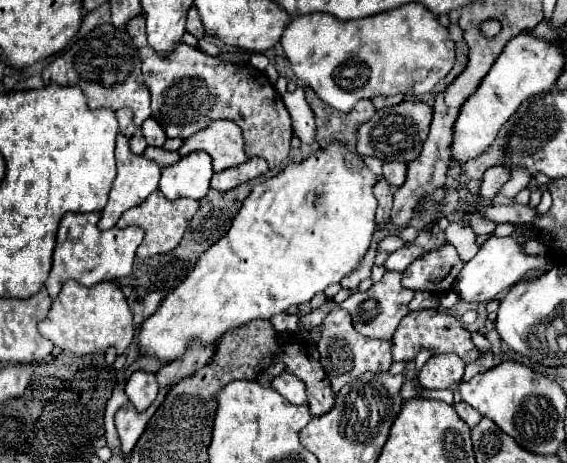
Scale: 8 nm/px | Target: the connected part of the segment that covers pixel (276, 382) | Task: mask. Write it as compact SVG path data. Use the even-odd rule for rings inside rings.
M281 373L281 375L273 377L273 389L277 393L281 393L293 405L309 405L307 403L307 389L305 389L303 381L289 375L289 373Z

